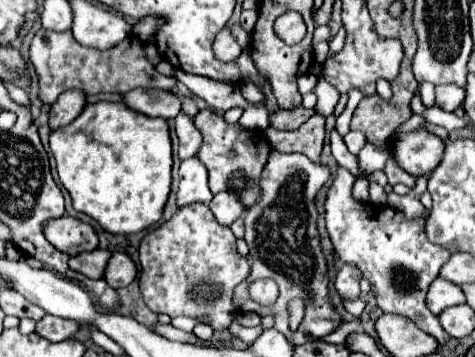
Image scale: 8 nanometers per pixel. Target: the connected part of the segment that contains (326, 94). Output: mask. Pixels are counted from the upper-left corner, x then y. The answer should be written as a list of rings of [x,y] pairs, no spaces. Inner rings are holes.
[[[321,63],[313,65],[313,75],[317,77],[317,85],[315,85],[313,93],[319,99],[315,111],[323,113],[323,117],[329,117],[329,115],[333,115],[333,109],[335,109],[335,105],[339,101],[339,91],[325,81],[325,77],[323,77],[323,65]]]

